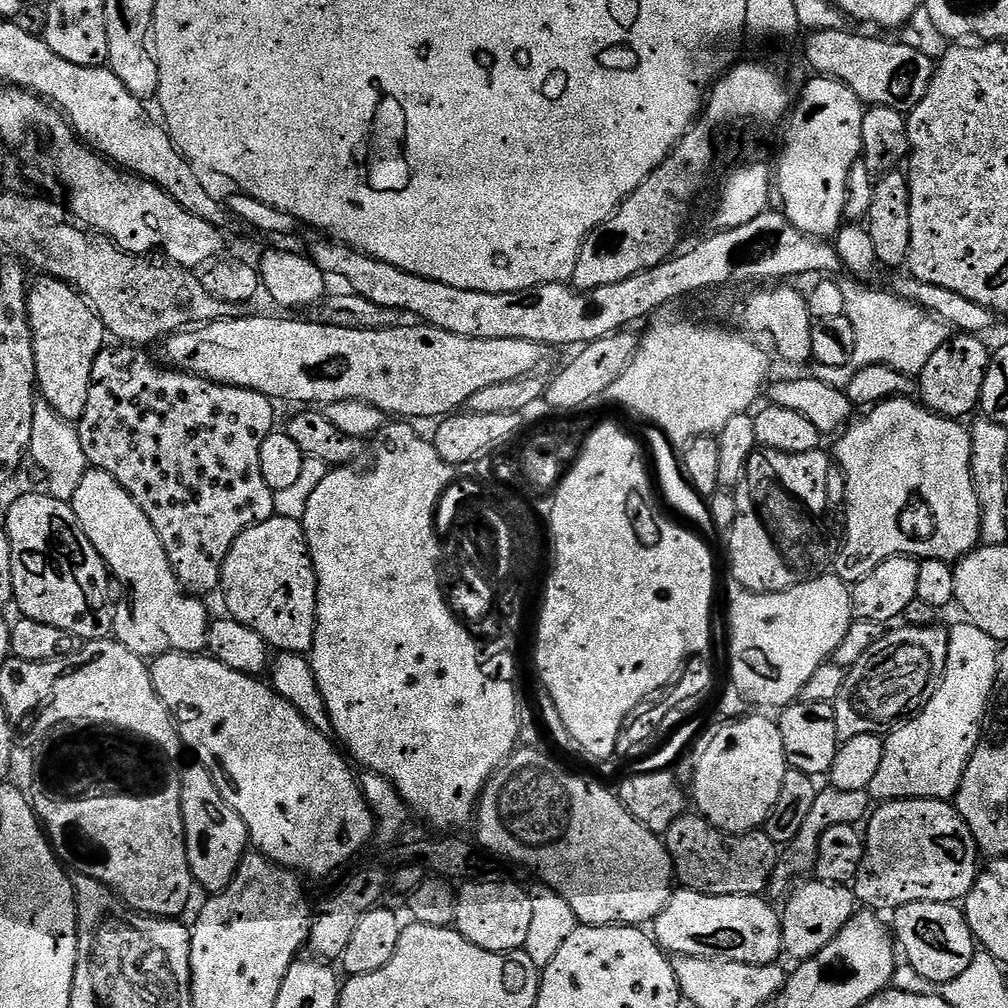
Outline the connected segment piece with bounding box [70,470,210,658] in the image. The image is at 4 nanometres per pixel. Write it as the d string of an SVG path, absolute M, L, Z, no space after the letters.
M95 470L85 473L70 503L78 518L78 526L82 526L86 538L90 538L90 546L98 550L109 573L115 579L117 576L128 587L128 601L120 609L117 607L114 612L115 639L134 654L145 658L164 656L168 652L203 653L208 643L210 615L208 616L203 602L200 601L203 599L189 594L180 585L179 578L166 558L162 538L158 538L154 526L150 526L150 518L142 514L142 506L138 506L138 502L130 498L127 490L113 476Z

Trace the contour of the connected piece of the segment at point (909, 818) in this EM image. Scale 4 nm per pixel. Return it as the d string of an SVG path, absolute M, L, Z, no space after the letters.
M892 798L877 808L866 820L864 857L854 881L857 901L868 910L895 910L910 902L963 901L974 886L982 856L958 809L947 800L919 798Z

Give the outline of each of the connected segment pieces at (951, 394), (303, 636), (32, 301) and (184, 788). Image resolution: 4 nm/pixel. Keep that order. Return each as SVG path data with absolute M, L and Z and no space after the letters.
M956 334L938 350L934 350L930 362L926 362L926 366L918 373L919 403L931 412L949 418L971 417L979 409L982 382L986 382L990 355L990 348L980 340L983 339L976 334Z
M275 515L266 522L246 529L226 556L226 562L220 571L219 591L224 592L227 615L242 622L242 626L250 626L250 630L262 634L269 649L280 654L311 653L316 633L316 571L312 565L312 556L308 552L301 521Z
M47 274L39 278L33 279L28 289L38 392L62 418L79 422L86 410L94 362L106 347L106 329L92 305L71 284Z
M192 762L185 770L184 777L179 777L178 783L180 809L184 815L184 841L192 879L199 887L201 884L205 888L205 893L218 893L230 886L241 860L246 855L246 849L250 844L248 827L228 805L226 798L222 798L210 770L206 770L203 764Z

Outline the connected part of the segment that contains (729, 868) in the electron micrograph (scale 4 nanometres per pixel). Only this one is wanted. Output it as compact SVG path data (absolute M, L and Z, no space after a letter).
M699 814L679 816L668 827L666 847L672 859L675 879L691 892L707 896L759 896L767 893L778 859L778 845L767 832L721 832Z

